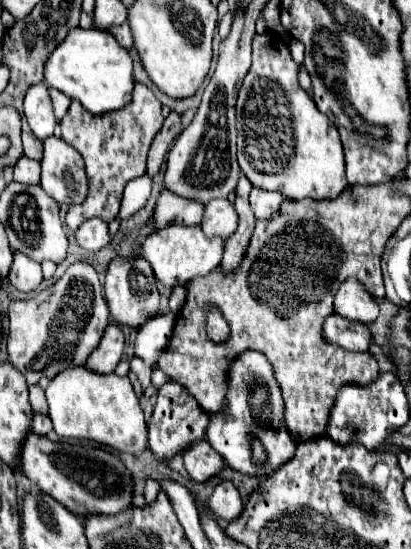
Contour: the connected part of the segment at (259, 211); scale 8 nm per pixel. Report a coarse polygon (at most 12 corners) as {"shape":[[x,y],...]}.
{"shape":[[252,188],[250,208],[258,220],[278,212],[278,192]]}

